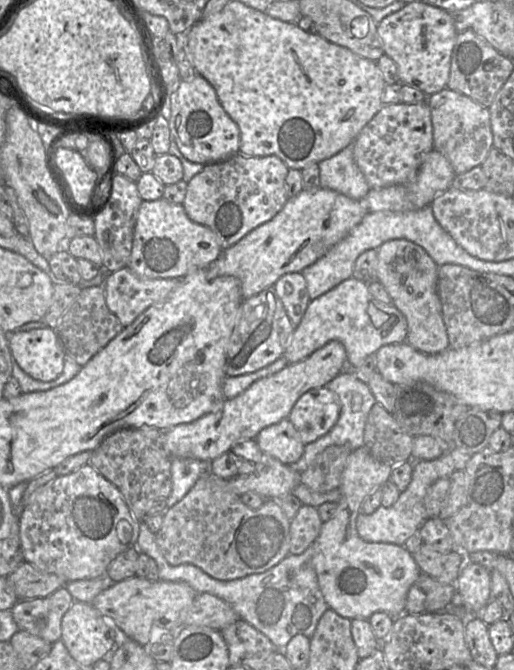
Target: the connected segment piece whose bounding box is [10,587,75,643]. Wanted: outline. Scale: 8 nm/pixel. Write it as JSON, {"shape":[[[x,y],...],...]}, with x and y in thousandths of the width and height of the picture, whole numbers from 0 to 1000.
{"shape":[[[121,876],[89,891],[37,896],[19,913],[37,942],[105,960],[119,954],[121,922],[144,899],[136,884]]]}

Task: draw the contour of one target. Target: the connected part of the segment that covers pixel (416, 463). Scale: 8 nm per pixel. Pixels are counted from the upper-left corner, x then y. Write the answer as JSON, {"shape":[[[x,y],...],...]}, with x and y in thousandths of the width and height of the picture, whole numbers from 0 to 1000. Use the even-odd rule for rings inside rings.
{"shape":[[[862,678],[846,687],[802,685],[800,690],[804,691],[800,719],[786,733],[780,733],[774,746],[759,757],[739,755],[722,767],[700,766],[696,769],[693,785],[696,797],[706,806],[784,815],[833,775],[827,742],[835,727],[852,715],[872,712],[887,701],[875,678]]]}

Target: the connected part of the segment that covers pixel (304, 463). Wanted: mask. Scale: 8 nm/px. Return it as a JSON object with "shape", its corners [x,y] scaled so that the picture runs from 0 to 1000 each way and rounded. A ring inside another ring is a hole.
{"shape":[[[663,554],[648,567],[632,578],[652,585],[661,597],[661,619],[650,637],[630,651],[615,658],[593,663],[588,682],[576,691],[562,693],[584,704],[591,703],[638,666],[665,664],[675,666],[683,672],[708,666],[708,640],[712,628],[724,607],[733,601],[718,576],[698,567],[685,554]]]}

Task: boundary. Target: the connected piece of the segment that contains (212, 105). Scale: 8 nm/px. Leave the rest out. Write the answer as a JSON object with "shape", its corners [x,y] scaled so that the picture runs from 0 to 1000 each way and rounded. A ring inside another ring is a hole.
{"shape":[[[389,112],[372,119],[352,119],[344,134],[331,142],[327,184],[333,209],[374,242],[407,245],[465,228],[465,190],[434,163],[414,128]]]}

